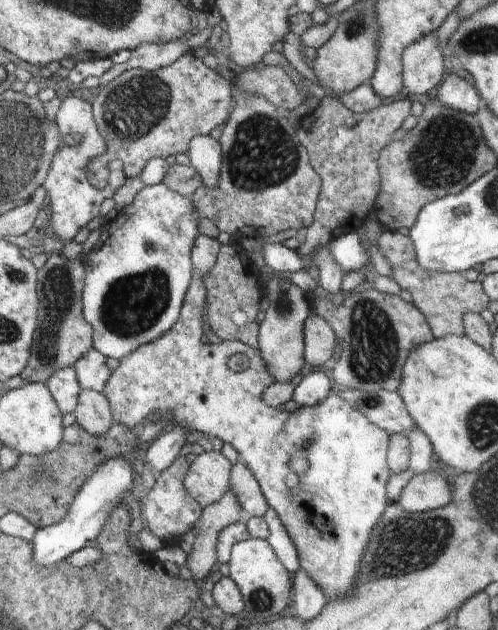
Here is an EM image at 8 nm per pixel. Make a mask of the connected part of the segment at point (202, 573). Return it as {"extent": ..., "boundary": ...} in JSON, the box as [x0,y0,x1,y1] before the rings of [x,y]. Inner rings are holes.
{"extent":[186,489,246,585],"boundary":[[[231,489],[202,511],[201,518],[194,527],[195,540],[192,553],[186,556],[186,567],[190,569],[194,581],[200,585],[207,583],[208,577],[218,565],[219,533],[228,525],[246,519]]]}

